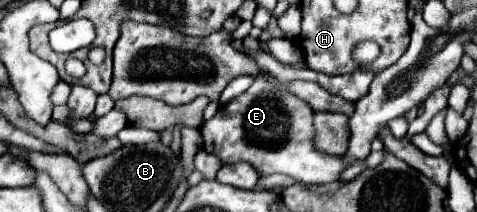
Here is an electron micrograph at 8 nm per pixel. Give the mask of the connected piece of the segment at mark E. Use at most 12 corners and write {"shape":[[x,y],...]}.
{"shape":[[262,73],[202,125],[204,149],[262,175],[334,183],[306,101]]}

